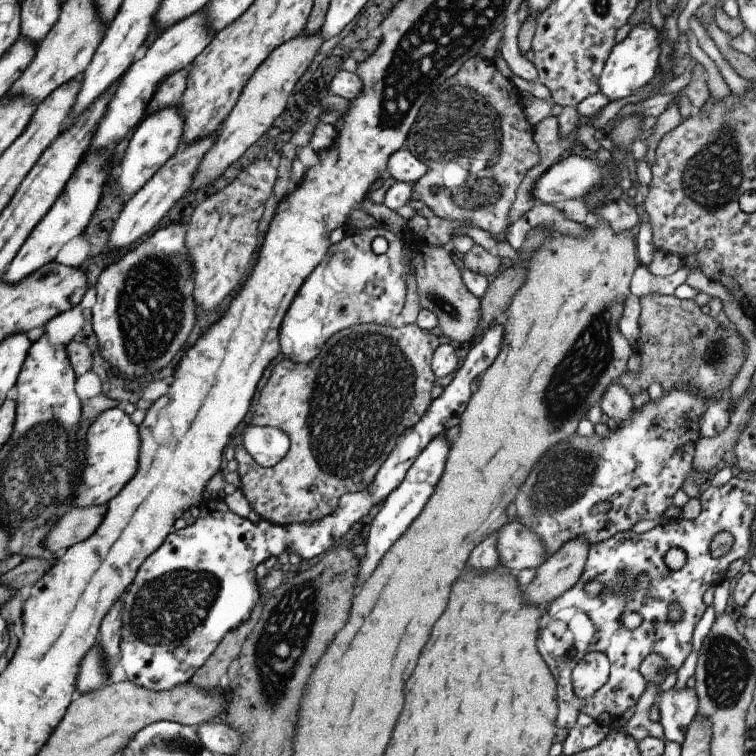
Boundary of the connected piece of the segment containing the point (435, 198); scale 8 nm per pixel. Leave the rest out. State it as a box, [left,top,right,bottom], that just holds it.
[405,54,539,242]

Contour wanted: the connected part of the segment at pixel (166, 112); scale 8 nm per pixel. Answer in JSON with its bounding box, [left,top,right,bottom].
[115,106,184,198]

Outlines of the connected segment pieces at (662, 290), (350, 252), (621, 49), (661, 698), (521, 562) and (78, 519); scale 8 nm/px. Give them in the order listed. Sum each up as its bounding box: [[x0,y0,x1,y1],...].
[[629,264,689,298],[278,223,423,364],[598,19,663,102],[657,687,698,743],[495,521,547,572],[44,506,105,553]]

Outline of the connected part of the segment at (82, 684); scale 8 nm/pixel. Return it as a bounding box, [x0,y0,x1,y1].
[75,642,110,693]

